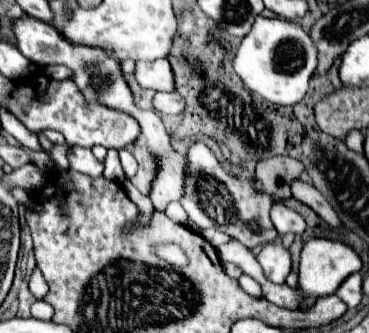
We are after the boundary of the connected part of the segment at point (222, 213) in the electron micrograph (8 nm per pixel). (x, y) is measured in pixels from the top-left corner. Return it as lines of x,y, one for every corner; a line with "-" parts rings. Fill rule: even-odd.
202,141
194,143
192,153
188,153
186,197
182,199
182,207
196,227
214,227
240,241
244,247
254,249
278,237
278,231
270,221
270,205
270,197
258,193
250,181
240,181
230,175

